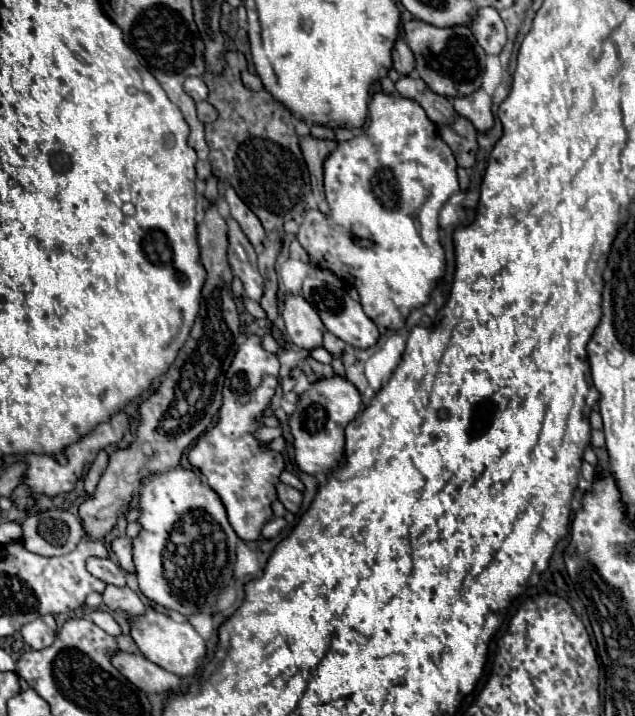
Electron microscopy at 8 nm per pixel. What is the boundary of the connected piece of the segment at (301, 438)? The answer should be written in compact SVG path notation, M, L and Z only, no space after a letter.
M339 374L323 376L315 384L311 384L305 392L299 394L299 402L295 412L289 416L289 430L293 436L295 462L301 472L315 474L323 472L329 466L335 468L343 458L345 444L345 426L357 416L361 404L359 390Z

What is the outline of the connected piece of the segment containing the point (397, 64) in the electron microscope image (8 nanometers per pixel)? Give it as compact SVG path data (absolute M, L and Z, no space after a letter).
M399 38L393 46L393 68L403 76L403 74L411 74L415 68L415 58L413 52L409 50L409 46Z

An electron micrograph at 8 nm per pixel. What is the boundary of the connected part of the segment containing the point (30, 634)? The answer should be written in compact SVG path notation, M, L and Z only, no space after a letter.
M53 614L39 616L37 620L27 622L27 624L21 628L23 640L25 640L33 650L41 650L41 648L45 648L45 646L51 646L51 644L53 644L53 638L55 638L55 632L57 632L57 622L55 622L55 616L53 616Z

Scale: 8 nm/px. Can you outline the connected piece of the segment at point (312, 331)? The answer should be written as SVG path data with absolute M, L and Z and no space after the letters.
M287 294L283 300L283 320L287 328L287 336L299 348L313 350L321 346L321 338L325 326L319 314L311 308L311 304L301 294Z

